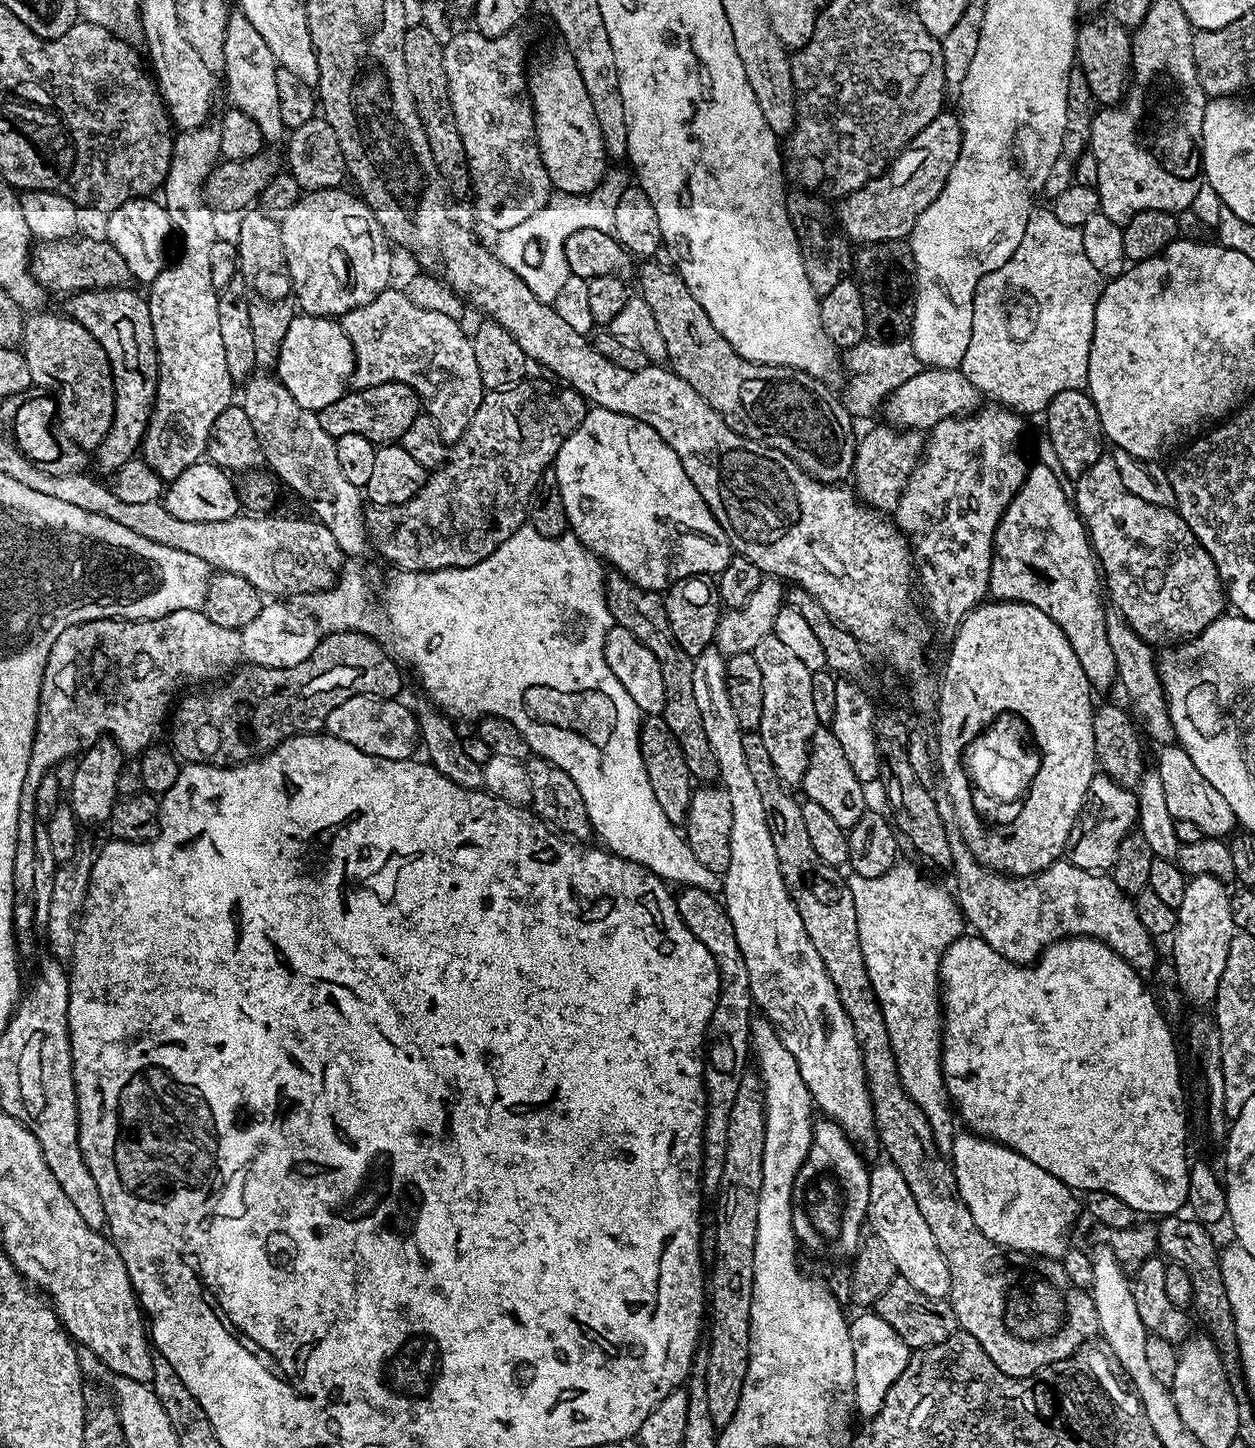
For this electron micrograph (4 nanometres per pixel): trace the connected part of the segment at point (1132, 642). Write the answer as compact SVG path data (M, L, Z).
M1107 609L1104 616L1110 650L1114 653L1117 679L1134 706L1135 717L1141 720L1139 720L1141 729L1146 734L1148 732L1149 736L1158 742L1157 745L1175 743L1176 731L1173 728L1172 719L1169 718L1168 701L1164 696L1164 686L1160 680L1158 662L1153 647L1141 639L1116 609Z

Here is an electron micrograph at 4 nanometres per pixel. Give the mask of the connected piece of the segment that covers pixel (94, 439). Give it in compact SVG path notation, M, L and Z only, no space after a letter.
M40 310L25 319L22 351L32 375L33 385L37 389L47 390L56 397L59 431L86 450L99 448L106 438L106 434L110 430L110 422L114 418L112 371L102 346L98 346L96 339L76 320L64 314L51 316L48 310Z

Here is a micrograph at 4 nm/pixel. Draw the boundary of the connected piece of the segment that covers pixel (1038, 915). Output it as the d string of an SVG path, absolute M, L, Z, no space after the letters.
M949 831L948 837L952 855L950 872L956 875L954 895L967 927L1010 962L1031 965L1044 955L1054 940L1063 940L1069 936L1092 936L1095 940L1109 944L1141 974L1148 974L1155 966L1157 941L1146 930L1146 926L1142 926L1133 897L1118 890L1111 875L1087 872L1074 866L1071 860L1061 858L1046 870L1035 872L1032 876L1005 876L1003 872L993 872L991 868L979 864L974 854L964 845L959 832Z

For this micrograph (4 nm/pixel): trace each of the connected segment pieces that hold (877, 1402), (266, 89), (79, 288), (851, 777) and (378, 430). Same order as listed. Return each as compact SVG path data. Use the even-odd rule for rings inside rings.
M864 1310L860 1316L852 1316L848 1333L850 1334L850 1346L854 1346L854 1394L856 1402L855 1411L860 1412L865 1418L871 1418L882 1410L882 1402L886 1402L886 1394L890 1394L890 1386L898 1382L898 1378L906 1370L910 1350L894 1329L875 1311Z
M239 10L233 11L226 26L226 62L222 79L228 87L228 104L242 110L252 121L258 122L258 130L262 130L265 145L283 145L286 140L286 129L282 122L282 109L278 102L278 65L270 46L250 26L250 18Z
M83 238L37 243L30 256L32 277L49 293L89 292L95 288L122 288L129 283L130 275L122 254L113 244Z
M828 726L817 727L816 733L812 735L806 774L801 780L800 788L804 790L804 796L808 800L822 806L838 826L845 830L852 828L854 822L858 822L858 818L862 818L862 814L870 808L867 798L864 797L866 785L858 782L858 777L854 774L850 761L846 759L846 753L842 751L838 738L834 738L832 729Z
M379 384L348 390L342 398L338 398L338 402L334 402L334 406L338 406L338 424L330 424L330 430L326 430L326 433L332 437L362 434L362 438L377 446L399 441L400 436L406 434L406 426L410 426L410 422L414 422L414 418L422 412L420 397L413 388L405 384Z

